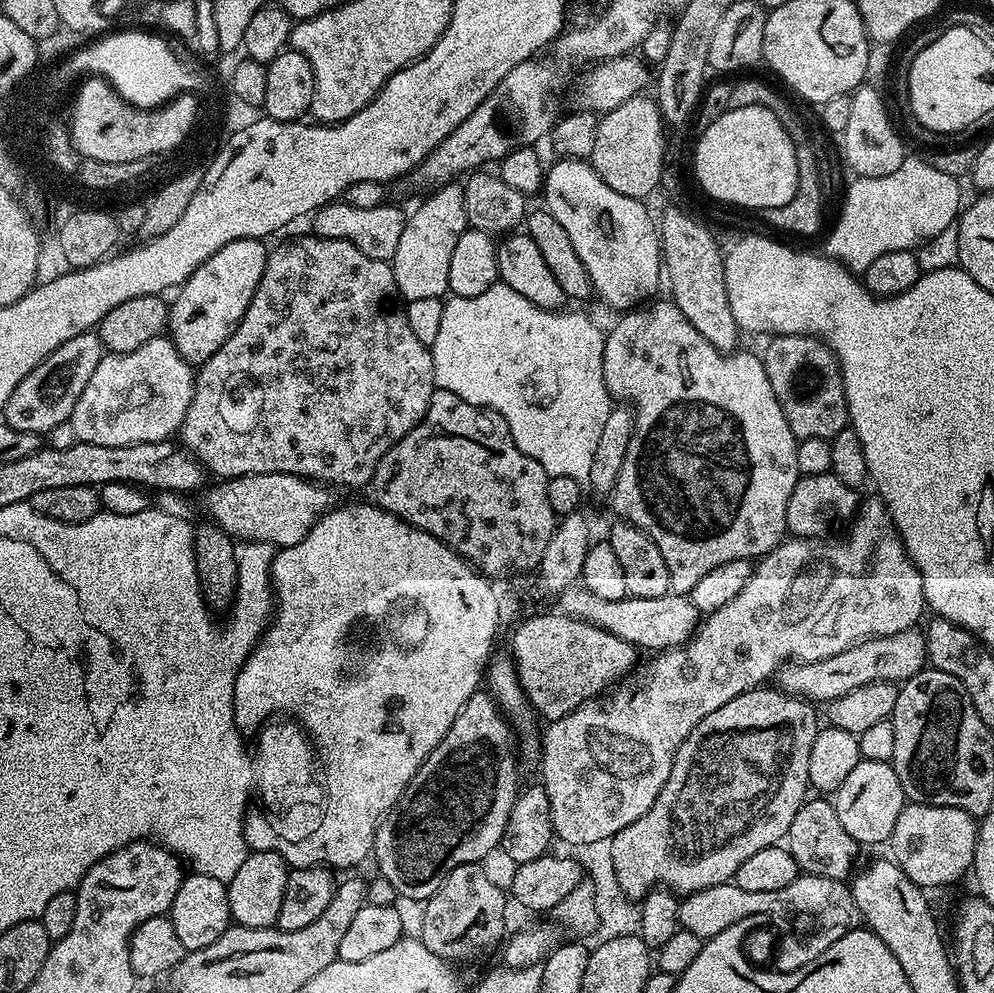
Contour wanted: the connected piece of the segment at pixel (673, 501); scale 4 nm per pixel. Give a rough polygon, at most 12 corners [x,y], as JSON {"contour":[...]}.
{"contour":[[625,311],[610,501],[671,591],[784,543],[798,441],[763,359]]}

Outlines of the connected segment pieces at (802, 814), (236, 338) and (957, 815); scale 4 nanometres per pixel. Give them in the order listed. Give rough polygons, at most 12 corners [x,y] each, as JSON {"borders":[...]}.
{"borders":[[[805,799],[786,837],[801,873],[847,881],[858,843],[831,799]],[[269,251],[178,436],[371,485],[437,389],[391,263]],[[905,803],[891,859],[931,890],[972,867],[960,808]]]}

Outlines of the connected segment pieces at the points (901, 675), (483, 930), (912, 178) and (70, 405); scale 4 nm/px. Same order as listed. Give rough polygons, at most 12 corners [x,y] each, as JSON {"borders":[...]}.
{"borders":[[[920,630],[878,636],[813,664],[789,662],[779,691],[831,702],[925,667]],[[480,864],[450,870],[418,939],[449,962],[505,935],[503,892]],[[905,155],[856,176],[828,236],[845,268],[953,227],[961,181]],[[95,331],[58,346],[10,394],[2,418],[67,425],[101,355]]]}

